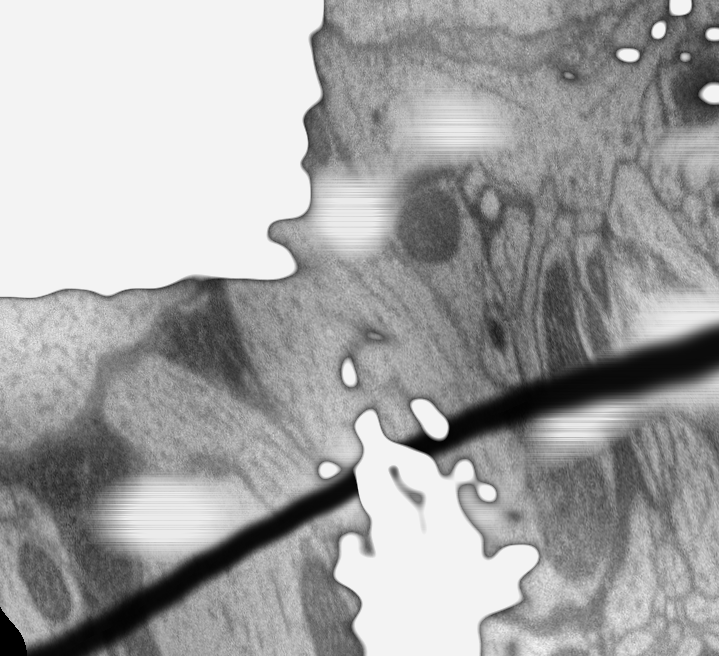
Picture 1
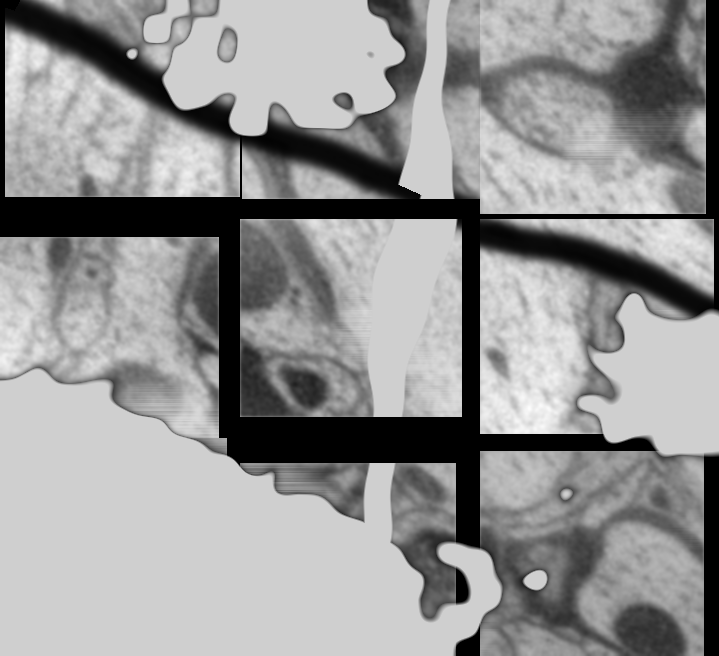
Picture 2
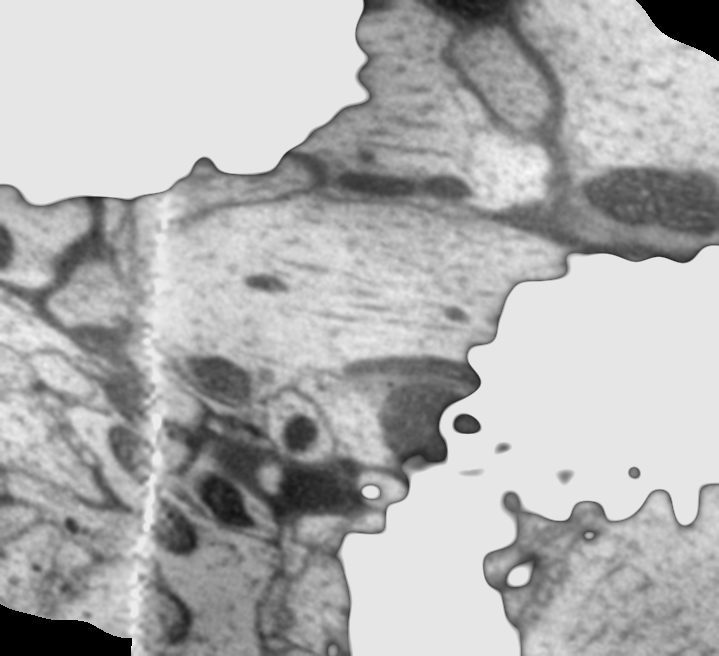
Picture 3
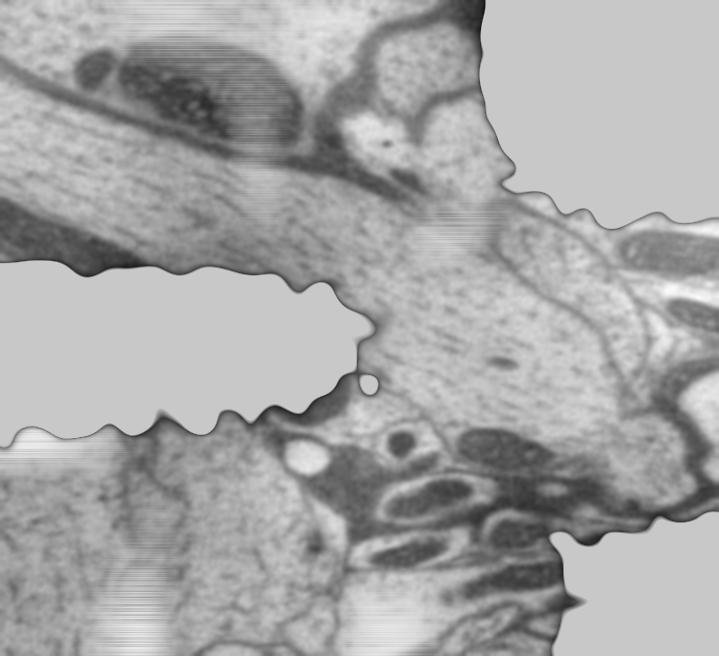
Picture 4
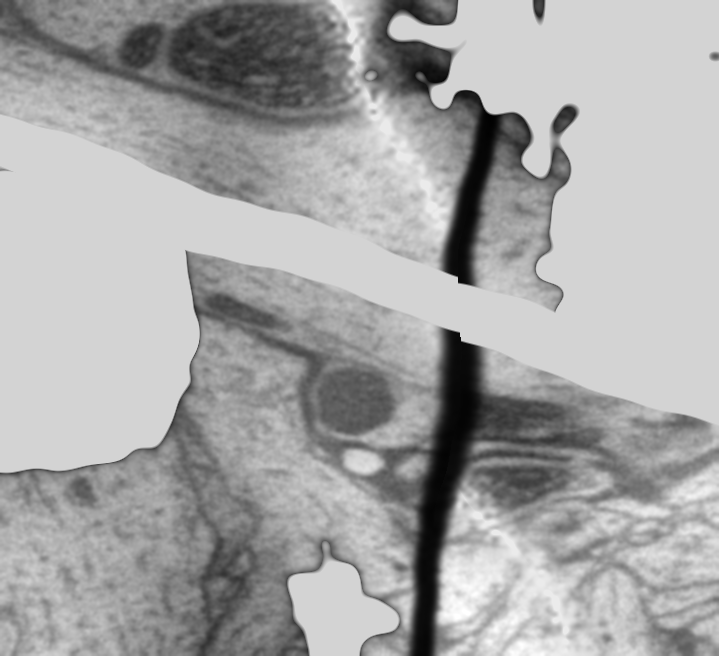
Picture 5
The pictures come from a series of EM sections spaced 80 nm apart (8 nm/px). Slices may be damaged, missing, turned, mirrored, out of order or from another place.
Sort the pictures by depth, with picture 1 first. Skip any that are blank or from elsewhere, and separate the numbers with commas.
1, 5, 4, 3, 2

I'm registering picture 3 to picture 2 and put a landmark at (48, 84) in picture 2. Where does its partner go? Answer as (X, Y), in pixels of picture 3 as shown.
(693, 565)

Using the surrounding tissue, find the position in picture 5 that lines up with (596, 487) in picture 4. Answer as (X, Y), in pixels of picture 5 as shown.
(613, 435)

